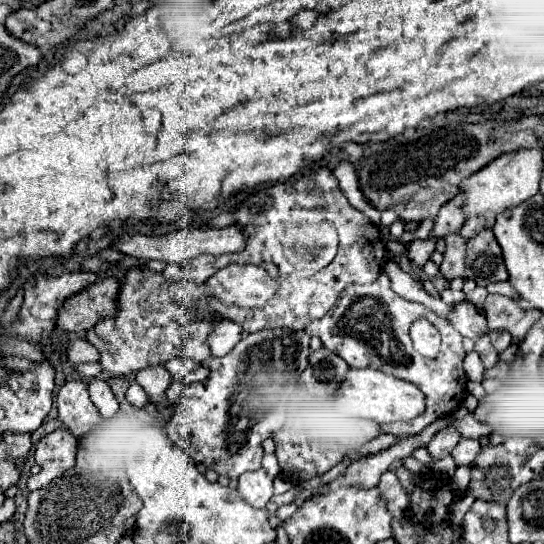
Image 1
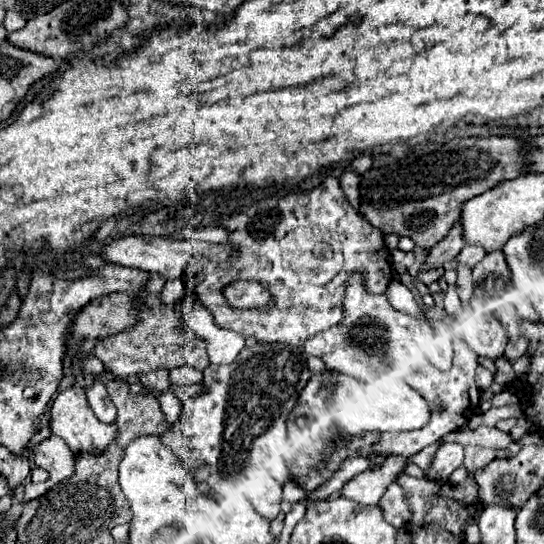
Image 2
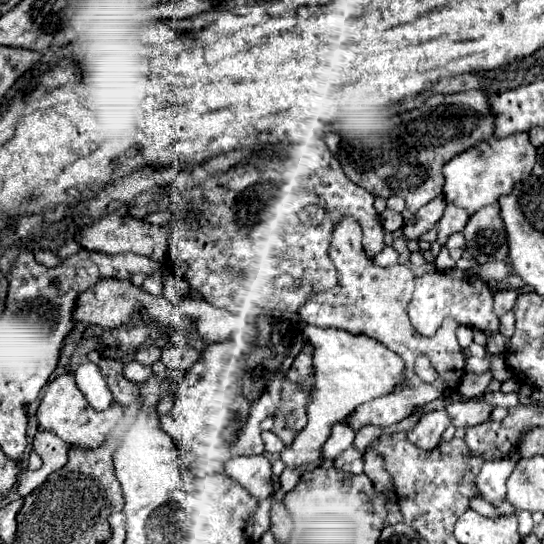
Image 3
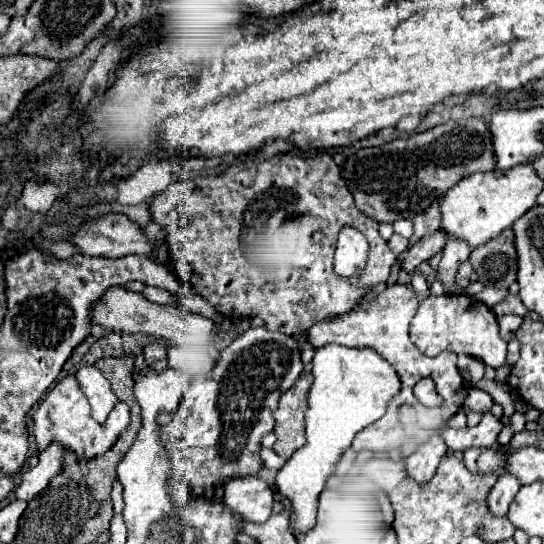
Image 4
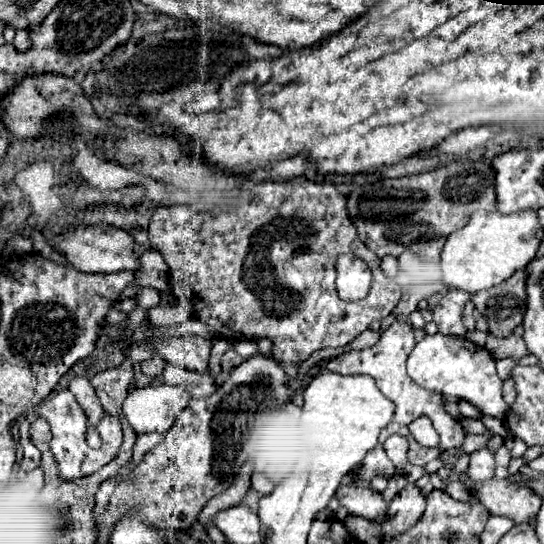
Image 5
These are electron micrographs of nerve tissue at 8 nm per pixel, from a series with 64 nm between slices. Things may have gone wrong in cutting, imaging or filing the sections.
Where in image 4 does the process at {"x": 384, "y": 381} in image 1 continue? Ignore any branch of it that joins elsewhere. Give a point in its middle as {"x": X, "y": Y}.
{"x": 352, "y": 388}

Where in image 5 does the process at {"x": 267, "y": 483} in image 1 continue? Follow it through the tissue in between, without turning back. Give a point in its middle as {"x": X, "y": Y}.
{"x": 240, "y": 524}

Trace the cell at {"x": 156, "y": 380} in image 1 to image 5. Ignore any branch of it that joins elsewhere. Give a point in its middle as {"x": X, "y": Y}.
{"x": 153, "y": 367}

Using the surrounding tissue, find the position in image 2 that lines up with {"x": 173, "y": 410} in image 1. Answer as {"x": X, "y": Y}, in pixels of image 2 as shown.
{"x": 174, "y": 421}

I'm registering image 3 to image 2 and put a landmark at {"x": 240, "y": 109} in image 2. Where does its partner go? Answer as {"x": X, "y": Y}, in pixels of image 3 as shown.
{"x": 220, "y": 89}

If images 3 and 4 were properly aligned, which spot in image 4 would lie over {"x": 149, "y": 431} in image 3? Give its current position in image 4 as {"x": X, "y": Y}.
{"x": 153, "y": 437}

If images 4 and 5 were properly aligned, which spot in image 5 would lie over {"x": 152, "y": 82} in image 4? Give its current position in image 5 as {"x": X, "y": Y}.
{"x": 166, "y": 102}

